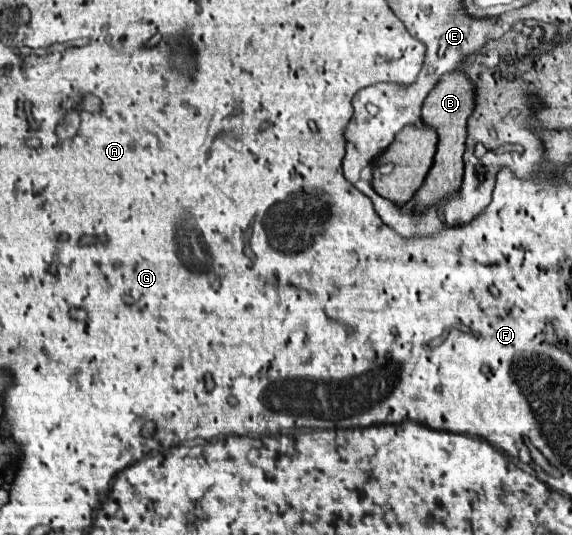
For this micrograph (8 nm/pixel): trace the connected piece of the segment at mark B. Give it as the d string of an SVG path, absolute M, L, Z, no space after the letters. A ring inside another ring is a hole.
M462 72L446 74L438 86L428 94L422 106L422 122L438 134L438 148L434 156L434 164L414 196L414 210L424 212L426 208L438 204L444 198L452 198L460 192L460 184L464 178L464 140L466 140L466 118L474 110L474 90L468 78Z

